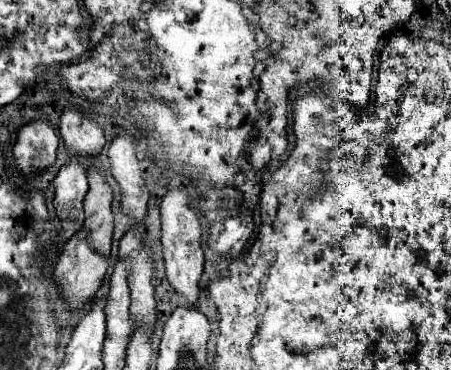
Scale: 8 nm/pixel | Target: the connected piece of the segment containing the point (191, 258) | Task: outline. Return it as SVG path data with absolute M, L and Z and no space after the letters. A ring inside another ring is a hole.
M184 187L168 191L168 195L162 201L162 251L164 251L164 265L166 265L166 277L174 291L182 295L190 305L198 301L198 281L204 267L204 253L200 247L202 241L202 223L196 217L194 211L188 207L188 191Z

